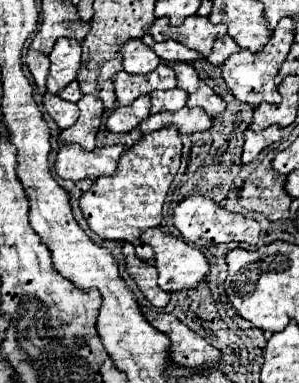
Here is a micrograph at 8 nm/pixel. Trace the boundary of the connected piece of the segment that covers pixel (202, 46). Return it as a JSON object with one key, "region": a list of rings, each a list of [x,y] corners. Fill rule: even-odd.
{"region":[[[189,16],[181,26],[167,26],[167,18],[157,18],[149,34],[157,42],[169,38],[207,56],[213,48],[213,42],[227,34],[227,28],[225,24],[211,24],[209,18],[203,16]]]}

